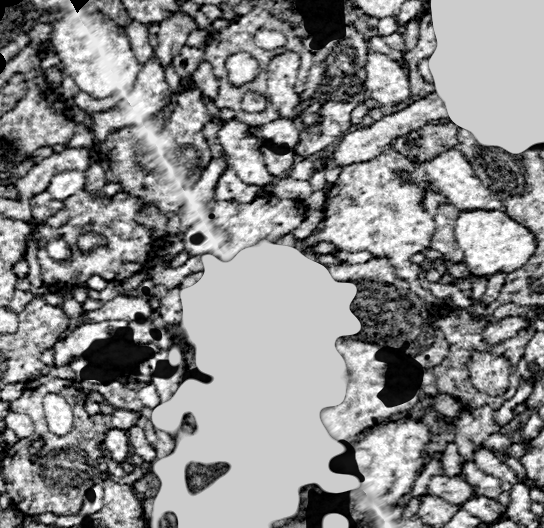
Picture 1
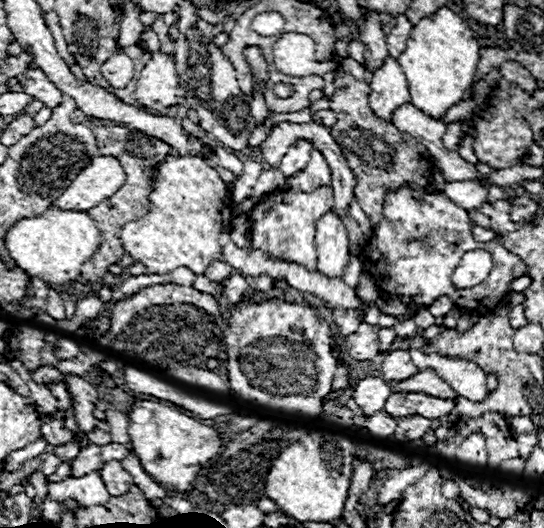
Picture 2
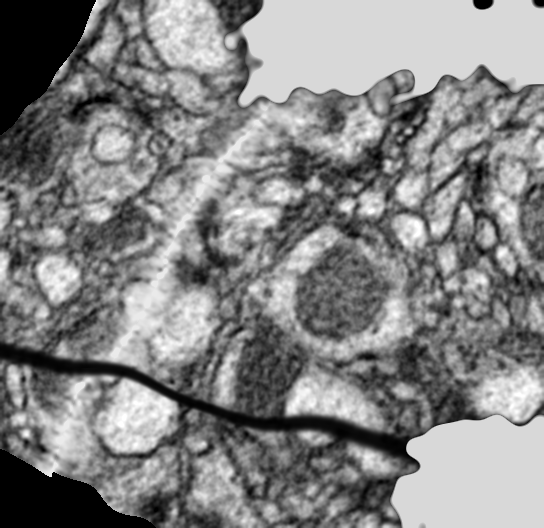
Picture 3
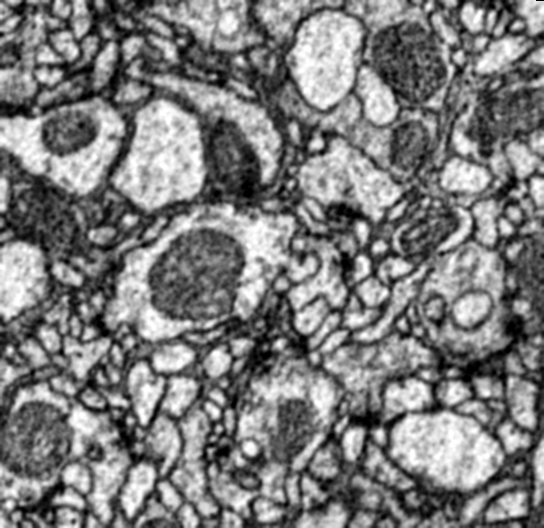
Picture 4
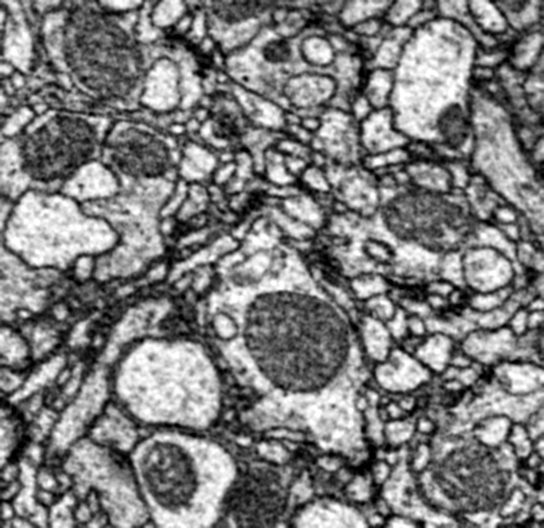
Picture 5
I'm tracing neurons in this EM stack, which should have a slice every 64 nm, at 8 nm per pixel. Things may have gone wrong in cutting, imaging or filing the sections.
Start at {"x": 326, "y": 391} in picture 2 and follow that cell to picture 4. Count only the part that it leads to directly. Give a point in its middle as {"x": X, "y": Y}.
{"x": 214, "y": 261}

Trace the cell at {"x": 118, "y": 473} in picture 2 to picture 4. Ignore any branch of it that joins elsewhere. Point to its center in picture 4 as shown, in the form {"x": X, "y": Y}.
{"x": 46, "y": 77}

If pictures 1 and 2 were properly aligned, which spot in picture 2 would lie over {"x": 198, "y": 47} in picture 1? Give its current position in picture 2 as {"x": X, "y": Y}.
{"x": 338, "y": 30}

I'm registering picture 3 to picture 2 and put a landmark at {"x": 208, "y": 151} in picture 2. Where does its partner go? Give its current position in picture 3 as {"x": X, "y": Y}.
{"x": 135, "y": 271}

